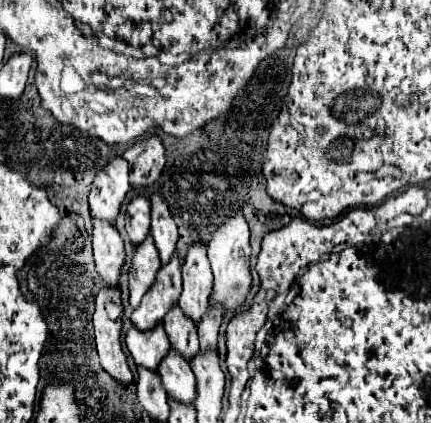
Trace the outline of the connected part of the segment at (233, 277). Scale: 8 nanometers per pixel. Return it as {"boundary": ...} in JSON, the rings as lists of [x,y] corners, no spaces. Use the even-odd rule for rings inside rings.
{"boundary":[[[235,210],[233,216],[229,216],[225,222],[217,226],[209,240],[209,260],[211,260],[211,270],[215,276],[215,286],[213,286],[213,300],[221,302],[225,306],[225,312],[235,310],[243,304],[251,276],[249,276],[249,226],[239,210]]]}

